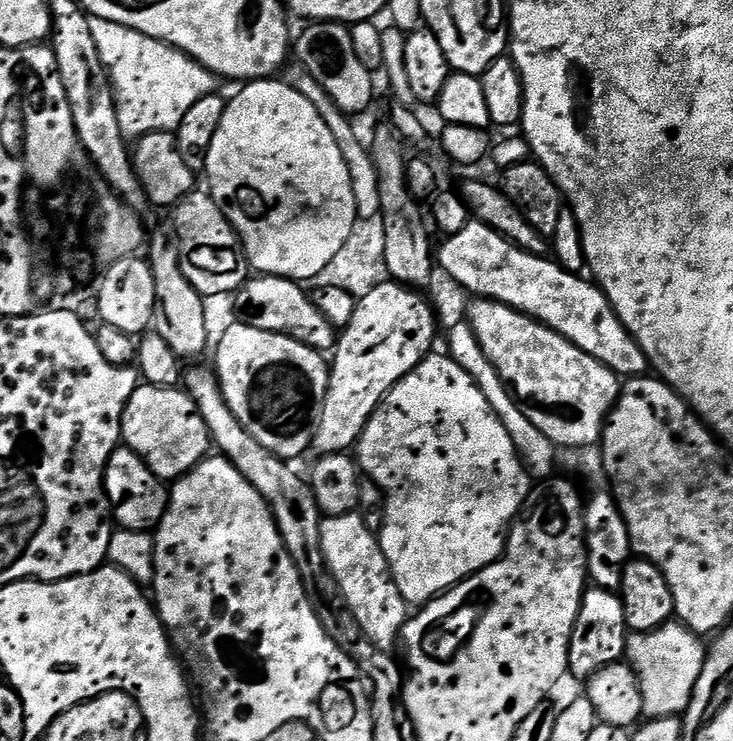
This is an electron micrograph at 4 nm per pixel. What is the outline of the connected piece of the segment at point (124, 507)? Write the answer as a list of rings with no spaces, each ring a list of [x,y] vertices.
[[[118,446],[110,454],[104,471],[104,493],[112,506],[115,523],[129,532],[147,532],[155,529],[168,509],[169,489],[146,466],[141,456],[127,446]]]

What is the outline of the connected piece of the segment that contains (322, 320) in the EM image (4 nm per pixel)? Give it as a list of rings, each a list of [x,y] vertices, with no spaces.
[[[257,275],[249,278],[240,291],[235,293],[236,312],[239,323],[249,324],[258,330],[266,330],[270,334],[282,334],[310,346],[316,352],[328,354],[336,347],[338,330],[318,310],[315,299],[303,292],[301,285],[284,276]]]

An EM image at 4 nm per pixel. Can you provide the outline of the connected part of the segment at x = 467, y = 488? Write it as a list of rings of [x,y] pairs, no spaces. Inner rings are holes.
[[[429,354],[424,361],[410,374],[403,376],[395,386],[386,394],[386,398],[376,407],[370,422],[362,430],[360,440],[354,449],[358,467],[365,477],[373,485],[380,488],[384,496],[384,525],[378,533],[380,549],[388,563],[388,569],[392,580],[398,586],[398,594],[410,606],[423,606],[436,596],[449,592],[455,584],[461,584],[466,578],[478,574],[486,566],[490,566],[495,560],[499,560],[504,554],[504,543],[508,540],[508,529],[512,527],[517,516],[521,515],[528,493],[534,487],[534,480],[523,468],[523,462],[516,452],[514,442],[510,440],[510,434],[506,427],[499,421],[498,414],[491,408],[486,397],[479,389],[478,383],[458,364],[450,355],[436,356]]]

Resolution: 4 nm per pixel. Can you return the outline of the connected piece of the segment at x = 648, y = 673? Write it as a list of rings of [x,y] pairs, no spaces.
[[[669,622],[649,632],[632,632],[629,635],[626,660],[640,680],[645,717],[680,716],[687,712],[694,686],[698,686],[698,674],[702,674],[705,655],[705,641],[679,622]]]

